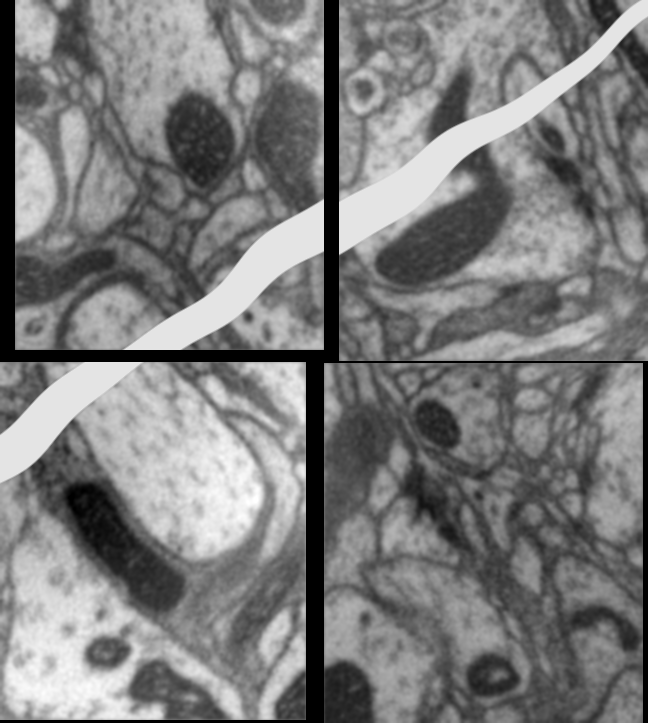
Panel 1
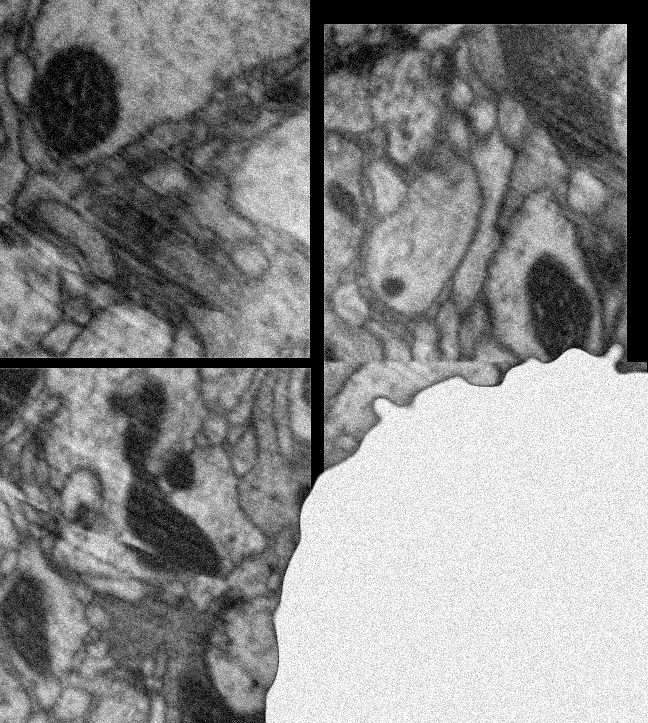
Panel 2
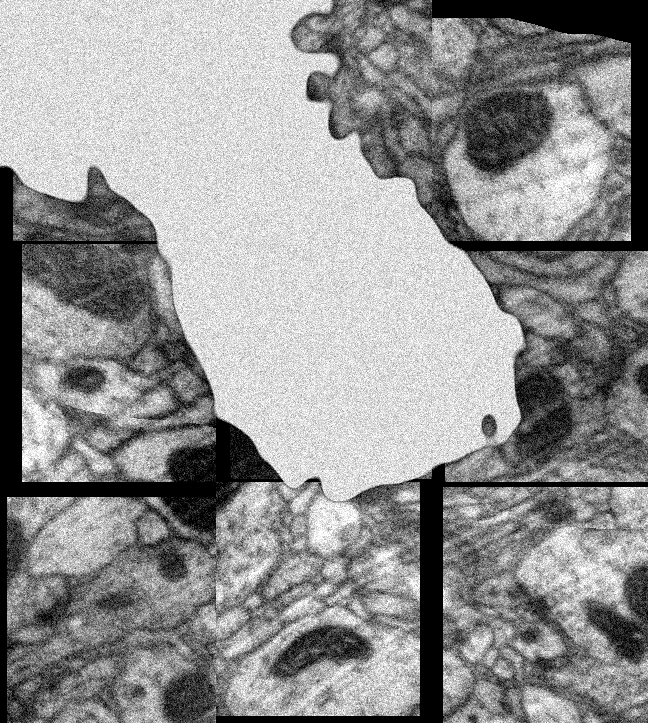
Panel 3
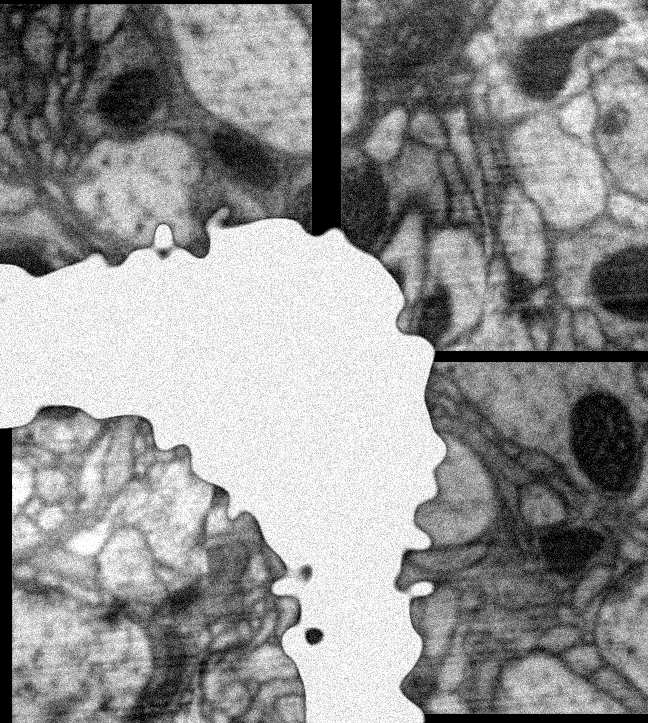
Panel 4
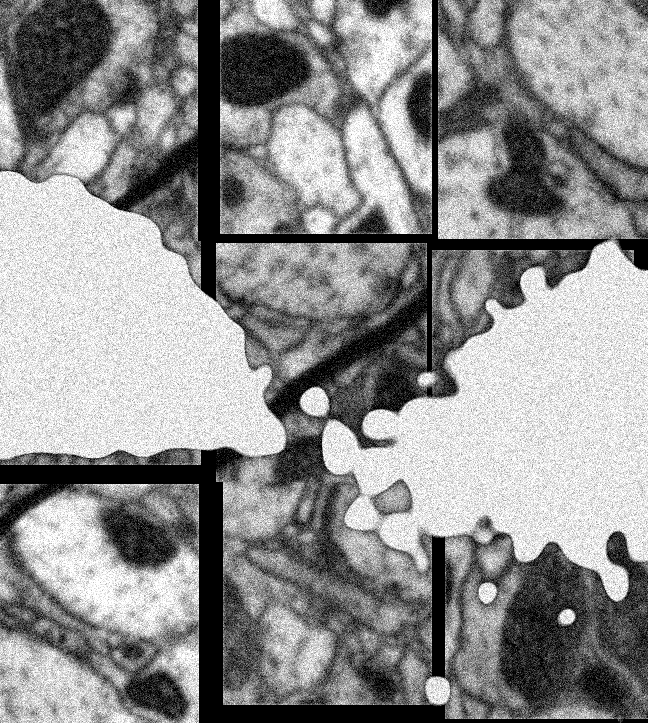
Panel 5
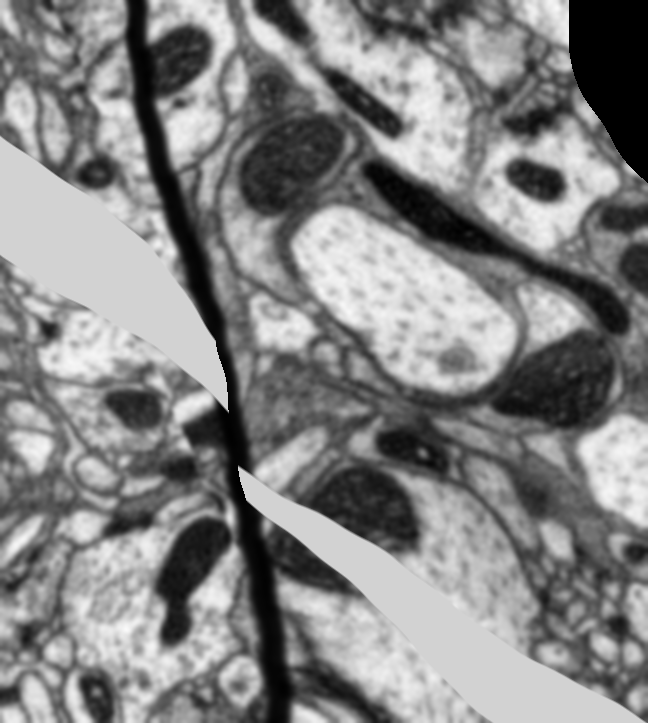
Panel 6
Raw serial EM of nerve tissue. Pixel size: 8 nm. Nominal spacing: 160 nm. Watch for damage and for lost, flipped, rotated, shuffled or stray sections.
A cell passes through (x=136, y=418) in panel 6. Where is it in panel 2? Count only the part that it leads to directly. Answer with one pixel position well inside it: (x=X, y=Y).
(x=121, y=718)

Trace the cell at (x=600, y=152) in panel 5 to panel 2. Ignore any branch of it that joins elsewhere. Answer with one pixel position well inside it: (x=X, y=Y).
(x=618, y=36)

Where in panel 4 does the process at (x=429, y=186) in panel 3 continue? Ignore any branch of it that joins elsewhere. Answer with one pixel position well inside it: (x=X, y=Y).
(x=598, y=579)

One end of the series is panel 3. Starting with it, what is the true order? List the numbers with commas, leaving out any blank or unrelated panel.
3, 5, 4, 2, 1, 6

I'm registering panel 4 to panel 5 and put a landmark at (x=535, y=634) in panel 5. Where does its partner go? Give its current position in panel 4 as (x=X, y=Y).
(x=351, y=219)

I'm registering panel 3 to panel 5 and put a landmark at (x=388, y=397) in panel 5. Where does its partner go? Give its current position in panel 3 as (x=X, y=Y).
(x=619, y=308)

